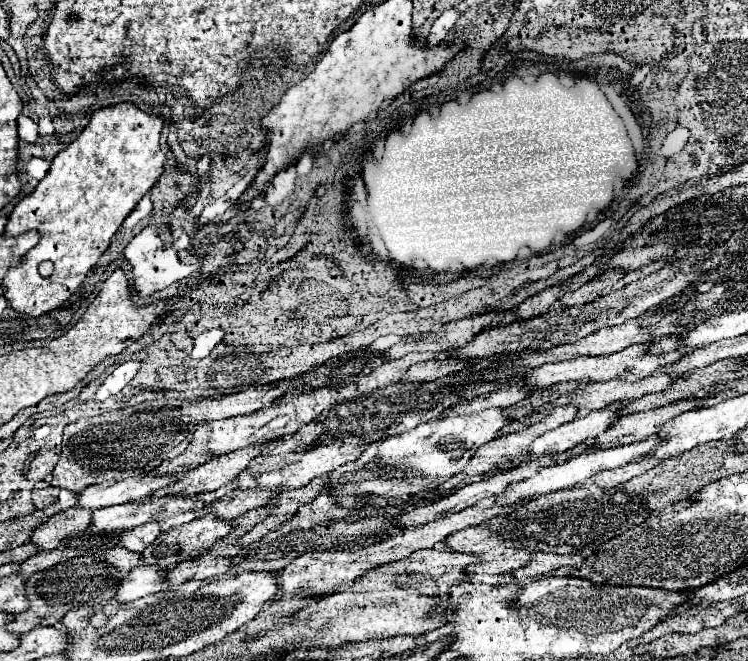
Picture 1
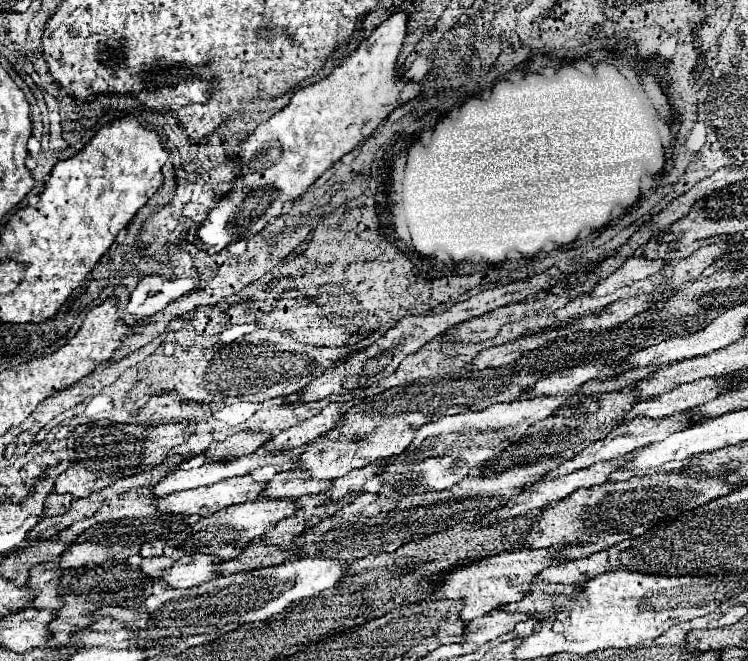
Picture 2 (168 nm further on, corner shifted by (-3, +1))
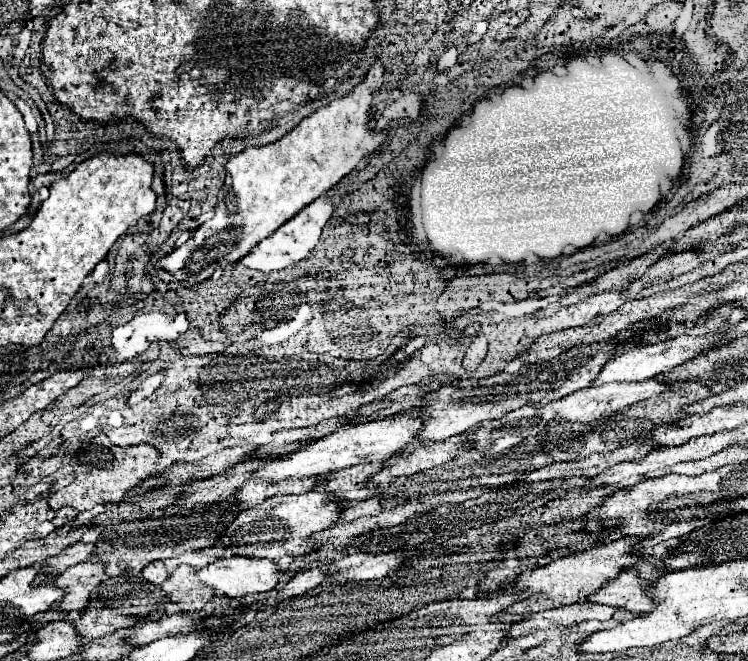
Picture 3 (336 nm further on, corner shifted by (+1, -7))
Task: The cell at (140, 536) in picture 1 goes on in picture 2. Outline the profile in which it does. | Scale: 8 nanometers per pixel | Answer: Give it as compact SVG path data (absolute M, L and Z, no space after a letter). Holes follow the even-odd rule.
M164 540L146 542L146 544L142 544L142 548L140 548L140 556L142 556L142 558L148 558L148 556L162 556L164 546L166 546Z

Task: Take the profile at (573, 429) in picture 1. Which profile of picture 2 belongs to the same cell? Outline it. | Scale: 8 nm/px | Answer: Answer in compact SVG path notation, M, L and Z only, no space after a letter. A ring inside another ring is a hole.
M730 376L702 378L702 380L696 380L690 384L680 384L666 394L632 404L632 408L628 410L626 418L620 420L620 424L630 422L640 416L642 418L664 418L664 416L670 416L676 412L686 412L698 404L704 404L704 402L716 398L718 394L728 390L730 386L732 386Z

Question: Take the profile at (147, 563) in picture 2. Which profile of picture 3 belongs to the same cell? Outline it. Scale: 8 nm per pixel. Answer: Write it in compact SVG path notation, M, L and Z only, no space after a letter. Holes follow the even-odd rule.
M192 566L176 568L176 572L162 584L162 590L172 598L172 602L188 610L202 608L214 594L210 586L196 578L196 568Z

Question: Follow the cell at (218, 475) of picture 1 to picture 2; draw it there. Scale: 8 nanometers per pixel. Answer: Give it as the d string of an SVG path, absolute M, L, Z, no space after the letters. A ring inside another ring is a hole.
M328 404L314 418L272 436L268 442L264 442L262 450L290 450L290 448L304 446L306 442L310 442L310 440L322 436L326 430L330 430L338 416L342 416L342 404Z

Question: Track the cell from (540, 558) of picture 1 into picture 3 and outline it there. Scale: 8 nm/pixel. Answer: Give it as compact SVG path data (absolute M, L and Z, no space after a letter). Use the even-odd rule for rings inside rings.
M628 570L620 574L620 578L600 588L594 596L588 596L588 602L626 608L630 612L650 612L654 608L654 598L646 594L646 586L646 580L638 578L634 570Z

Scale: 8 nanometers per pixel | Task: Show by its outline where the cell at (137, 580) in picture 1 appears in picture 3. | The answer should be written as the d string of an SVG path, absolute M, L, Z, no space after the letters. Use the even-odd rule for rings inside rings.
M232 556L202 568L198 578L200 582L224 592L226 596L240 598L276 588L278 574L280 566L274 560Z

